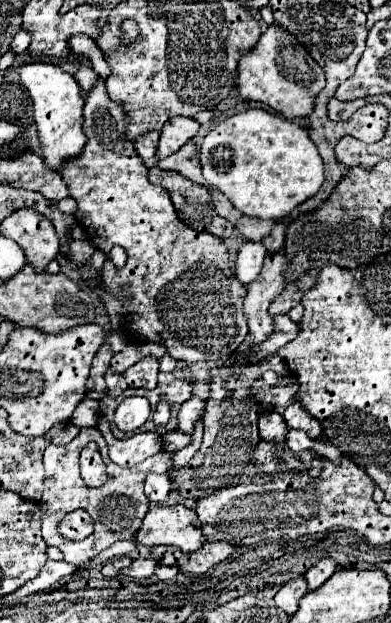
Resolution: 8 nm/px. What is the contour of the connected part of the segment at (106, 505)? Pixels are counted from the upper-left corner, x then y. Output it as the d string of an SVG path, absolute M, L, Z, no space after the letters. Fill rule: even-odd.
M83 428L79 432L77 438L73 438L69 444L63 446L49 446L45 450L43 456L43 464L45 464L45 492L43 498L39 502L41 512L43 512L43 540L47 542L47 546L57 546L63 556L65 562L71 564L85 564L87 560L95 558L101 550L109 548L111 544L119 542L119 540L131 540L135 536L135 532L139 530L145 514L149 510L149 500L144 494L143 478L145 474L157 472L157 474L165 474L169 472L169 462L171 462L171 452L161 450L155 456L147 458L147 462L142 462L135 466L135 470L127 470L127 468L119 468L111 462L111 458L107 456L107 444L103 440L103 436L99 434L97 428ZM87 442L95 442L99 444L99 452L107 464L107 482L99 488L89 488L85 486L85 482L81 478L73 478L73 466L79 464L79 454L81 448ZM83 508L85 512L89 512L89 516L95 520L95 532L85 538L85 540L67 540L59 534L57 524L61 522L61 518L73 510Z

